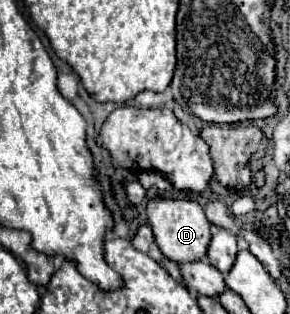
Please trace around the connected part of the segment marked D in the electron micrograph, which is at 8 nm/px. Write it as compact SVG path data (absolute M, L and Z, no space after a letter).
M150 197L146 213L156 237L156 245L168 259L184 263L184 261L198 261L206 255L206 247L210 241L210 223L204 215L204 209L196 201Z

